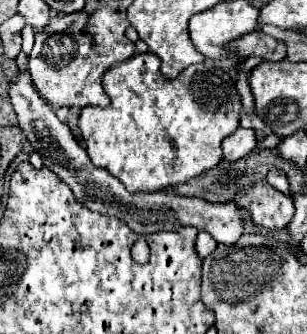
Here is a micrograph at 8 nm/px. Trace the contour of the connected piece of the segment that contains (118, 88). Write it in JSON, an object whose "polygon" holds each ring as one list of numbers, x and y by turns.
{"polygon":[[137,53,135,57,121,61,103,73,103,89,111,103,105,109,83,107,79,129,93,165,107,169,131,193,161,191,167,185,185,183,191,177,197,177,203,171,215,167,223,155,223,139,239,127,241,97,235,89,235,81,223,69,205,61,183,69,177,79,169,81,159,73,157,55]]}

